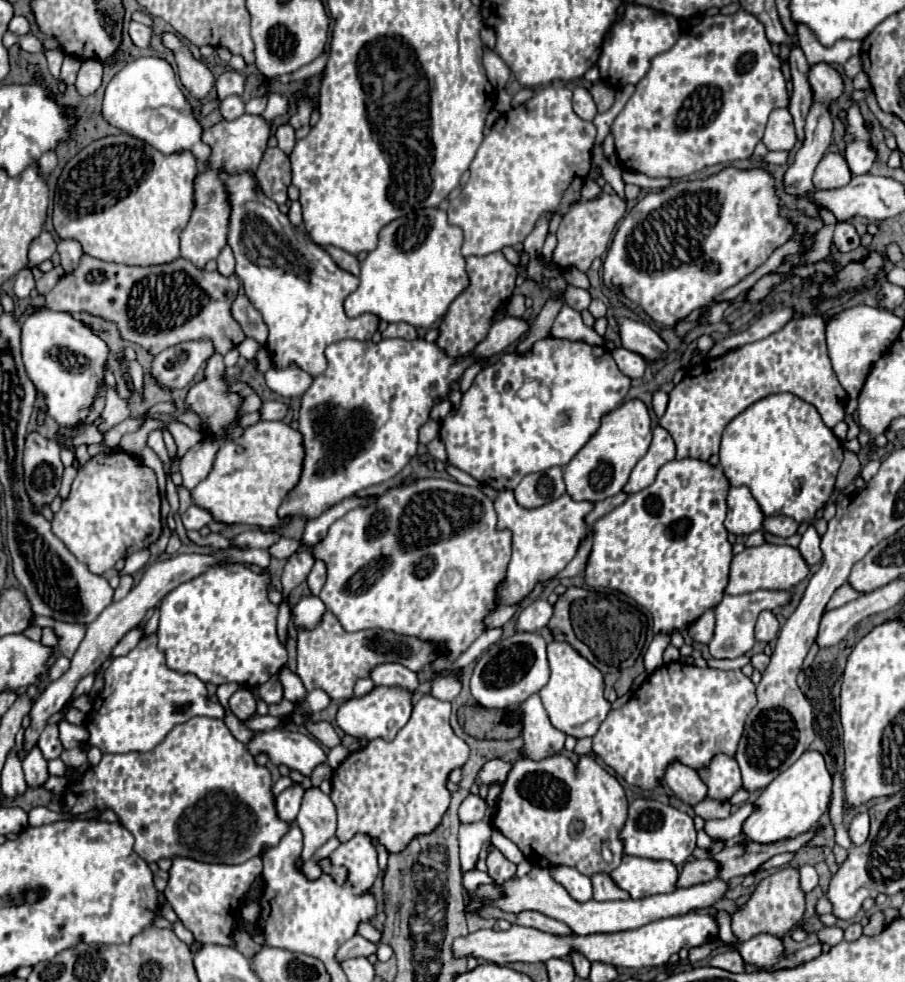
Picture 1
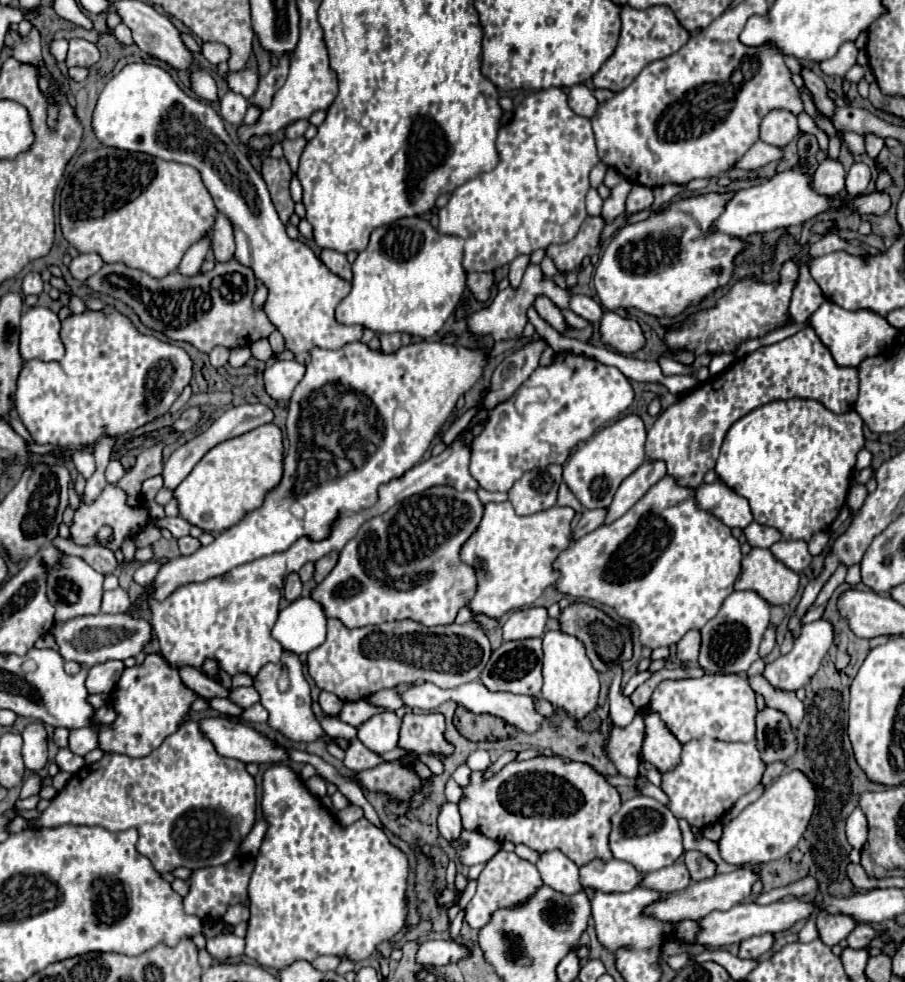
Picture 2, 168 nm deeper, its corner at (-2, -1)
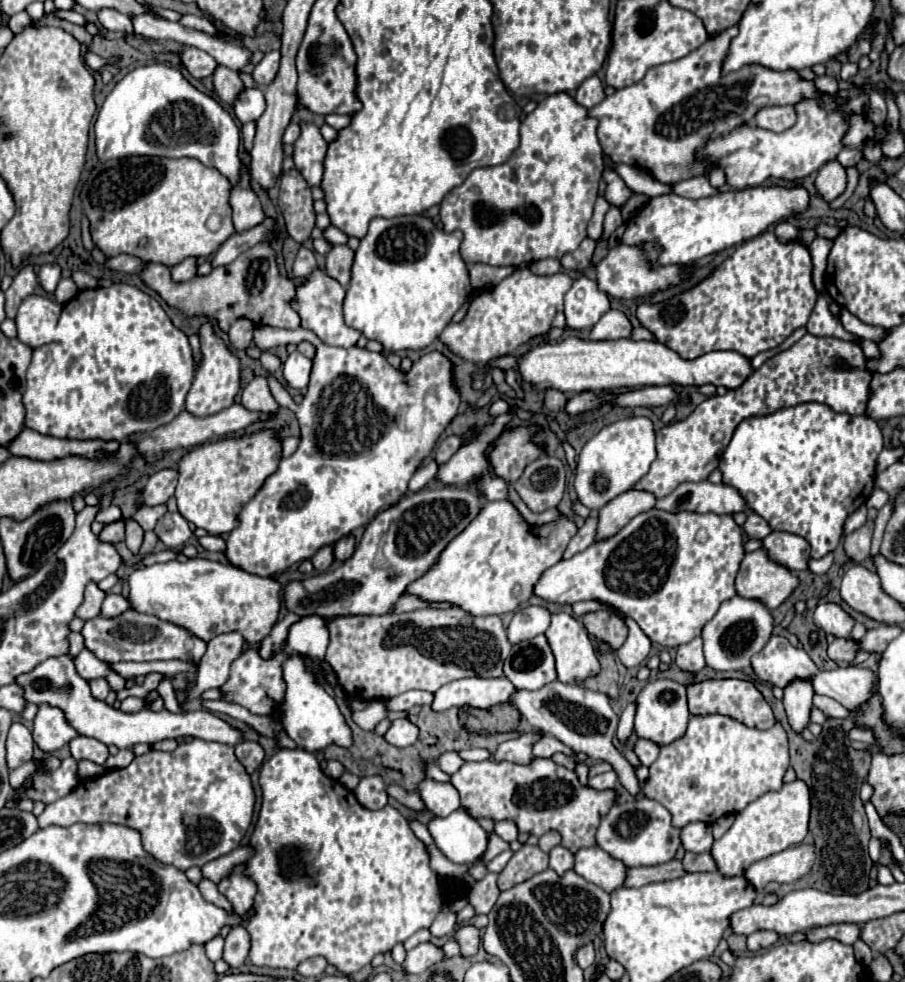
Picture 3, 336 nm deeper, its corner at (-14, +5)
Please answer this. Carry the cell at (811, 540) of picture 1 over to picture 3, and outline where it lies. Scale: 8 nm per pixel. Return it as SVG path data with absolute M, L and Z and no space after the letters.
M771 532L767 538L761 540L761 548L767 552L769 560L793 572L807 570L811 546L807 546L805 538L787 532Z

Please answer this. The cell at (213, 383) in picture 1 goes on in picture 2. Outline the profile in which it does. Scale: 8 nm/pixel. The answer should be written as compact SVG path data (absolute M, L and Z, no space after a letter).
M217 346L217 348L213 348L209 358L211 358L211 366L225 366L227 358L229 358L229 348Z

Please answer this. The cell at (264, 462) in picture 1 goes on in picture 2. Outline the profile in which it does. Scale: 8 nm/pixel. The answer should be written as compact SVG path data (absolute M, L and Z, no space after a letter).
M263 424L251 432L217 444L175 488L173 496L179 502L181 516L205 532L221 532L231 528L231 524L243 520L247 512L259 508L259 504L263 504L263 496L279 484L283 478L283 458L283 434L275 424Z

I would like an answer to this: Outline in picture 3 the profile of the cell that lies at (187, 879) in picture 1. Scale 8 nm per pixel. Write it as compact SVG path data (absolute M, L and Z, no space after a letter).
M243 864L237 866L227 878L219 882L219 892L231 902L233 912L245 916L253 908L253 898L257 894L257 886L243 874Z

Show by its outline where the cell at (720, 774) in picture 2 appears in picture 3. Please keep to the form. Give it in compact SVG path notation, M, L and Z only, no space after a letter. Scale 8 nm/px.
M721 714L691 716L683 738L677 738L675 742L661 746L659 758L649 766L649 776L641 784L641 790L647 798L657 800L671 812L673 826L677 828L683 828L689 822L697 820L713 824L717 818L725 814L741 812L749 802L757 800L765 792L781 790L787 768L789 768L787 734L779 722L769 730L755 730Z

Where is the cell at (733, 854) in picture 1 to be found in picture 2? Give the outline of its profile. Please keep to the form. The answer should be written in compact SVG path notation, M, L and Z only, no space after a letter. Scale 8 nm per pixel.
M697 850L685 852L685 864L687 864L689 872L691 872L693 882L711 878L711 876L717 874L717 864L709 856L705 856L703 852L697 852Z

